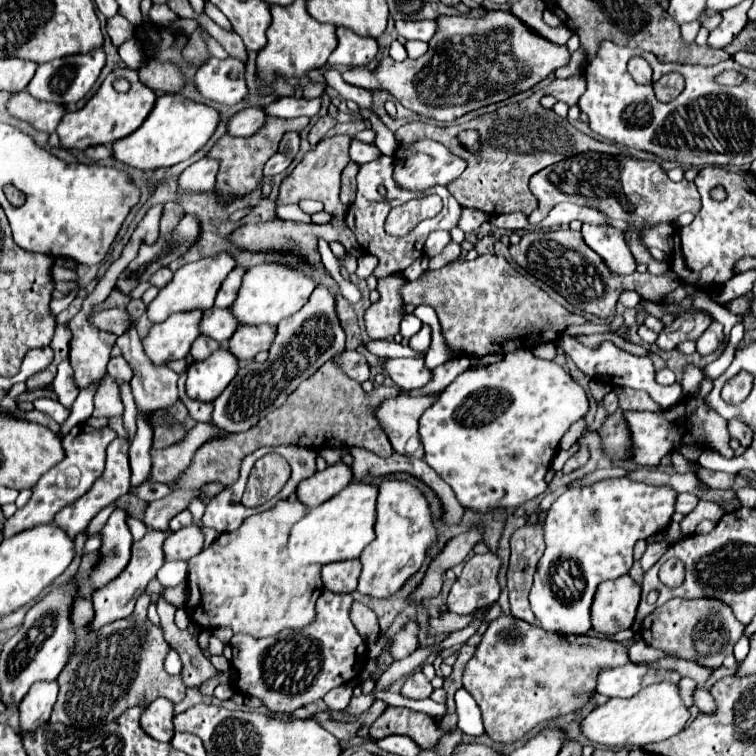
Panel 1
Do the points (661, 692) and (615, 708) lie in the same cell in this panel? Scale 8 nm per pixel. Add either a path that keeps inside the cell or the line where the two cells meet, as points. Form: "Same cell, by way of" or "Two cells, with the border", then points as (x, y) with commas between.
Same cell, by way of (638, 709)

